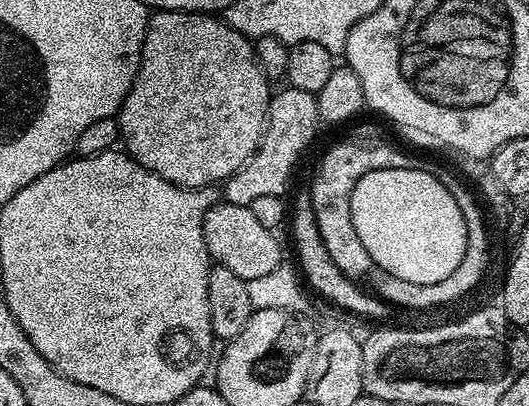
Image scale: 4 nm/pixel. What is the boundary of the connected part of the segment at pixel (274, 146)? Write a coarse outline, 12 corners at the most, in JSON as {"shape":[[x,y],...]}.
{"shape":[[276,90],[267,130],[222,198],[250,207],[286,196],[321,127],[312,92]]}

